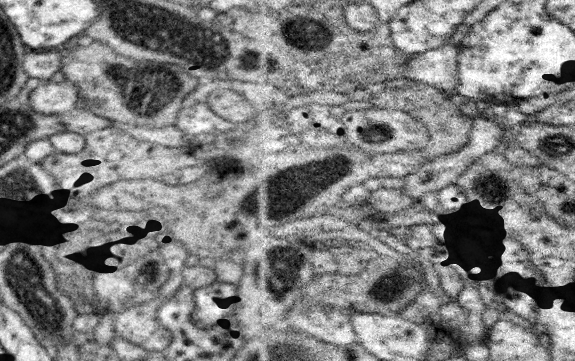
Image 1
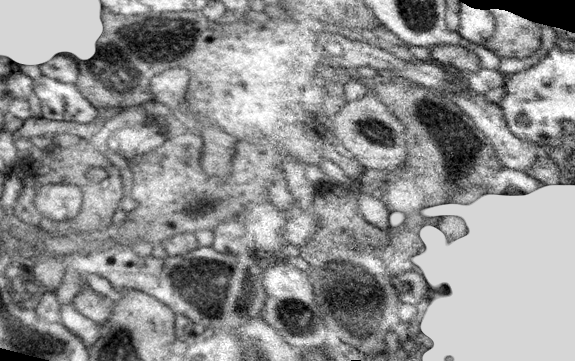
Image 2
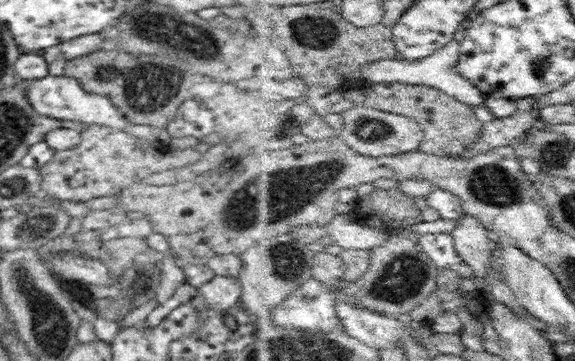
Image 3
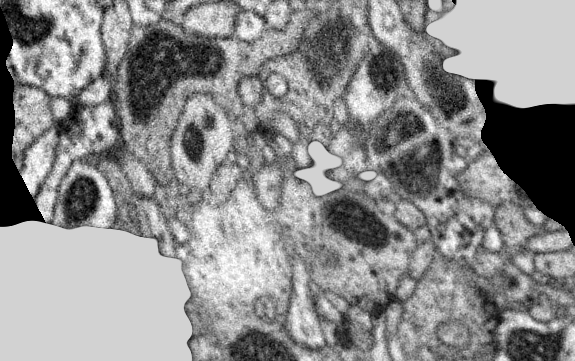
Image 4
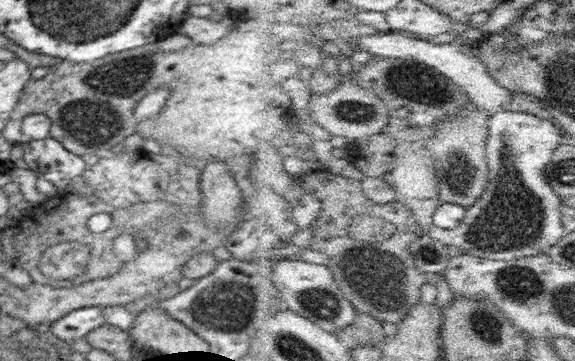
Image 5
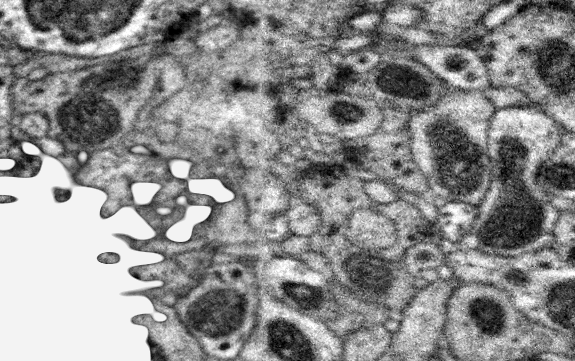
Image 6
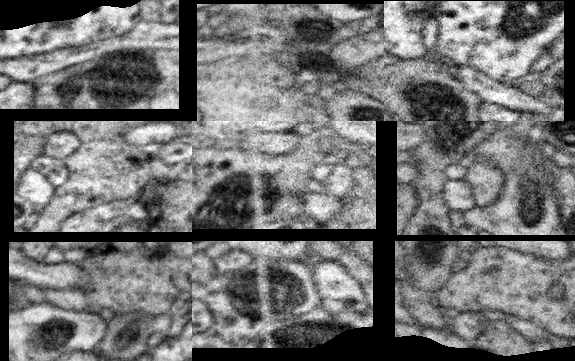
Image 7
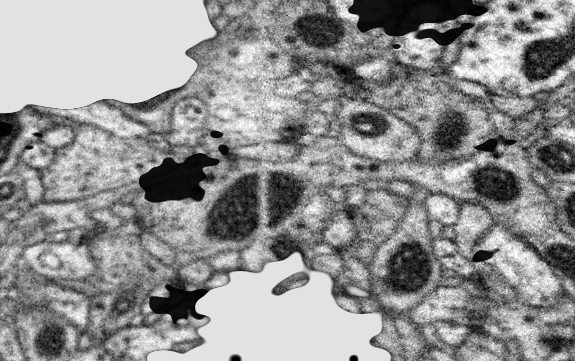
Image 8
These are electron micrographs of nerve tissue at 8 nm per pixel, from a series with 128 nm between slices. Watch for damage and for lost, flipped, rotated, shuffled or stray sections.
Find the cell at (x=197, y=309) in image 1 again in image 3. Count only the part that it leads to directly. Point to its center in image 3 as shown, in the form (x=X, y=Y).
(x=220, y=293)

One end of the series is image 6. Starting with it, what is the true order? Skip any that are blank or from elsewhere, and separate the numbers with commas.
6, 5, 2, 4, 7, 8, 3, 1

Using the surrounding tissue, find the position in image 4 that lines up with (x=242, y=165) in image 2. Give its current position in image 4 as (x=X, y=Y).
(x=307, y=224)

